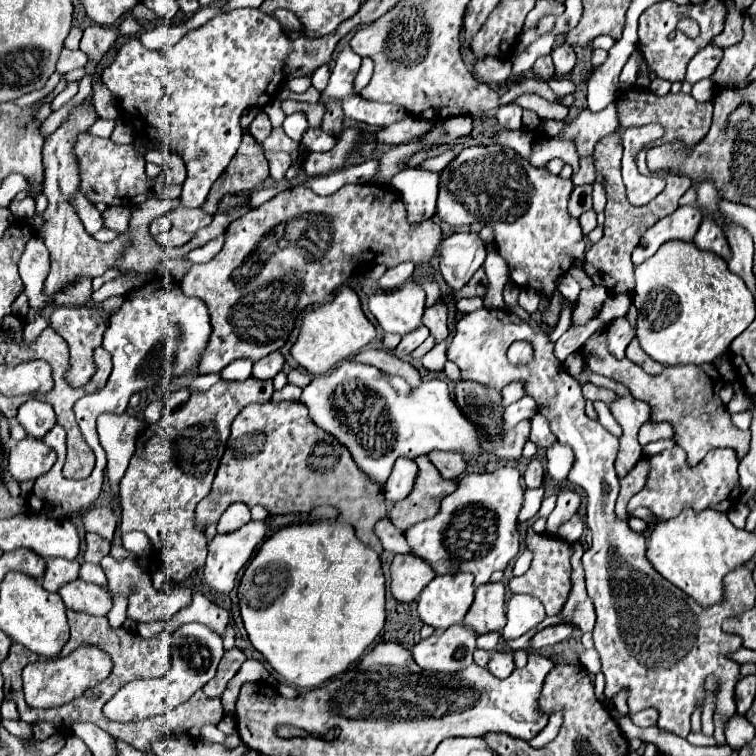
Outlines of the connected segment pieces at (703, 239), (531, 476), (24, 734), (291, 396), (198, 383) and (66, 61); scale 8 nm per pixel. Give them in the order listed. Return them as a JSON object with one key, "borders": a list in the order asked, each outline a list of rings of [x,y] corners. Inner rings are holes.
{"borders":[[[[705,218],[693,238],[693,244],[697,244],[701,250],[711,250],[715,254],[719,254],[721,258],[729,260],[731,258],[731,248],[725,240],[725,234],[721,230],[721,226],[709,218]]],[[[531,460],[523,478],[525,478],[527,488],[539,488],[543,484],[543,466],[541,466],[541,462]]],[[[1,718],[1,726],[3,728],[7,728],[11,734],[15,734],[15,736],[19,736],[21,740],[25,738],[33,738],[33,730],[31,730],[31,724],[27,724],[27,722],[23,722],[23,720],[5,720],[5,718]]],[[[287,384],[283,390],[277,390],[271,398],[273,400],[299,400],[299,396],[301,396],[301,388]]],[[[207,374],[207,376],[197,376],[195,380],[191,380],[189,382],[189,386],[187,386],[187,390],[189,390],[189,394],[195,394],[195,392],[205,392],[205,390],[209,390],[215,382],[219,380],[219,374]]],[[[67,48],[61,52],[61,58],[59,58],[59,64],[57,64],[57,72],[65,74],[65,72],[71,72],[75,68],[83,68],[87,62],[87,56],[83,52],[67,52]]]]}

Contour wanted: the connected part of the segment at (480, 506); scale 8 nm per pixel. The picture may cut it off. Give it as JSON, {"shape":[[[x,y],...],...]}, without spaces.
{"shape":[[[497,468],[485,474],[467,474],[457,490],[447,496],[435,518],[423,520],[409,530],[405,538],[413,552],[429,562],[435,574],[471,572],[475,586],[487,584],[495,570],[505,570],[519,552],[517,514],[523,504],[521,476],[515,468]]]}

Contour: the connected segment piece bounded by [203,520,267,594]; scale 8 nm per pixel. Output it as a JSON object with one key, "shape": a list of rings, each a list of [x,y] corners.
{"shape":[[[249,522],[241,530],[229,534],[217,534],[209,542],[209,556],[205,564],[205,580],[215,590],[227,594],[235,586],[237,572],[253,556],[255,548],[265,540],[265,522]]]}

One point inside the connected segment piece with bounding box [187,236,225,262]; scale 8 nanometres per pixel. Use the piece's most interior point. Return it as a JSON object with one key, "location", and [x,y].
{"location":[205,253]}

